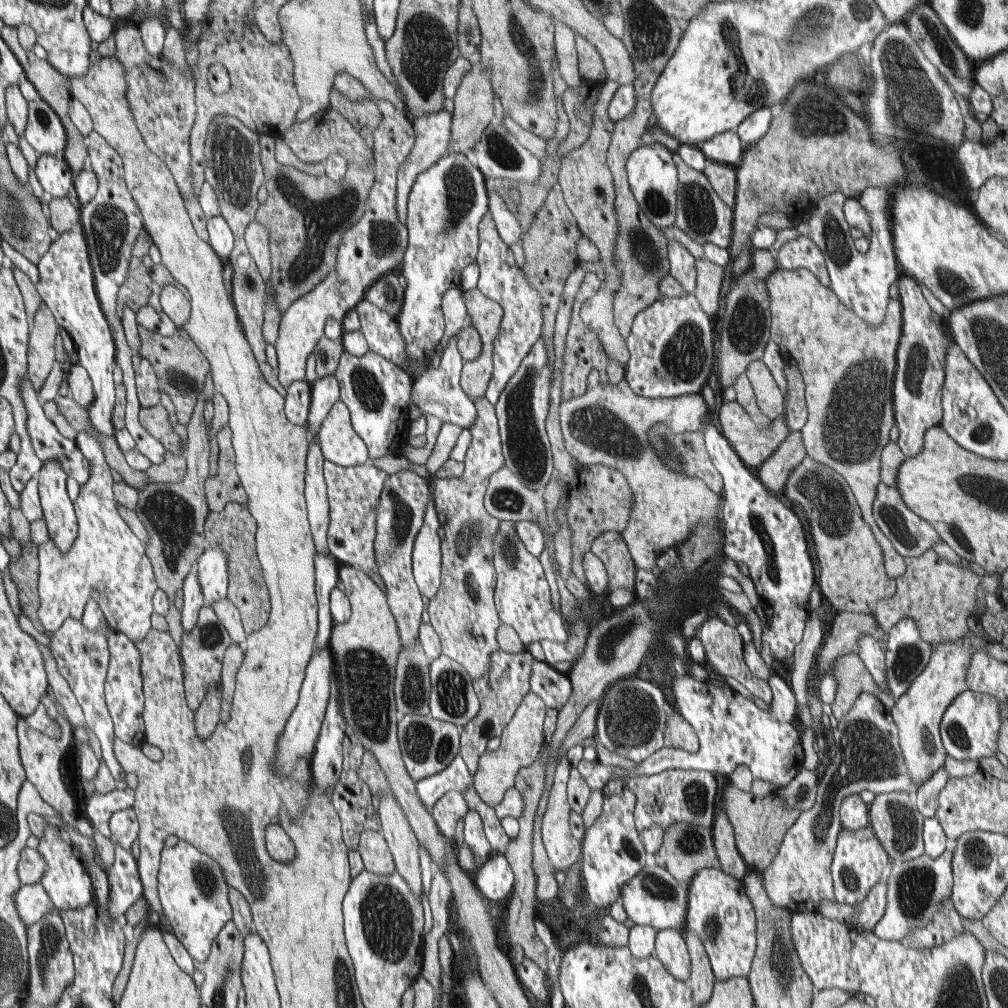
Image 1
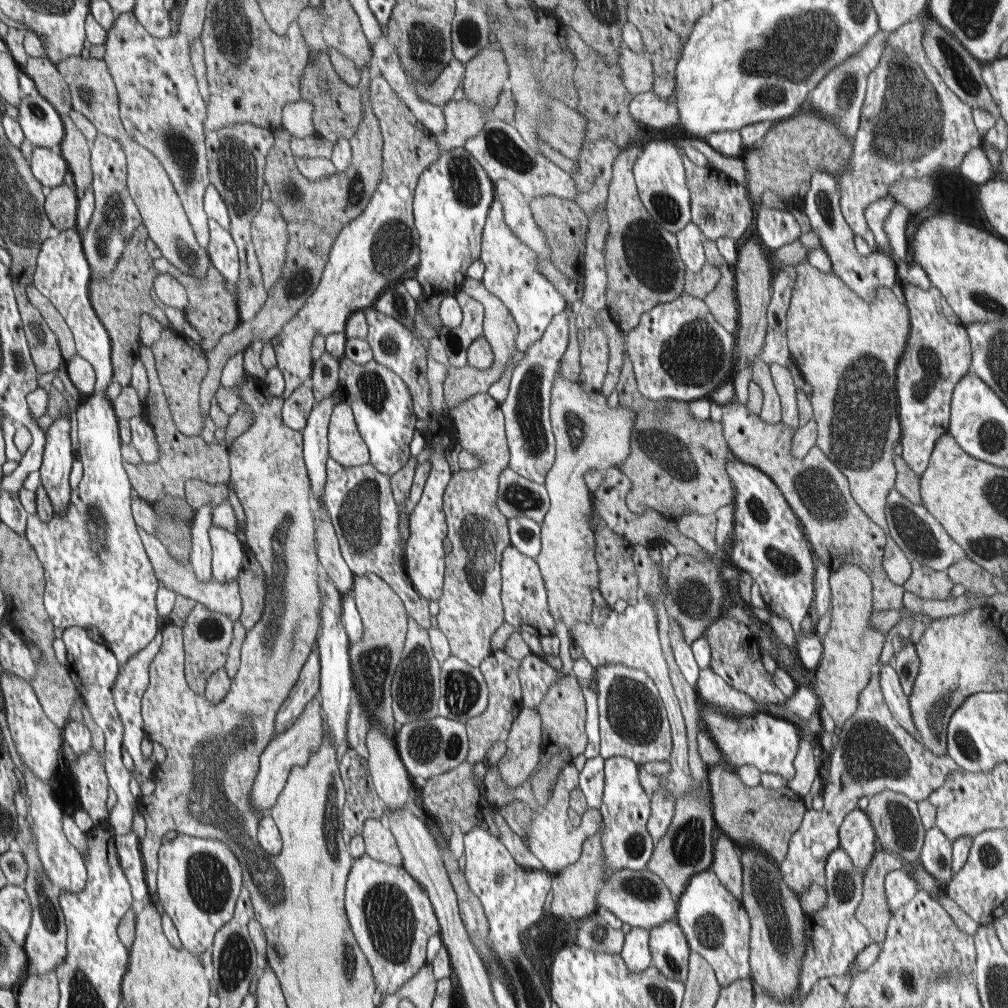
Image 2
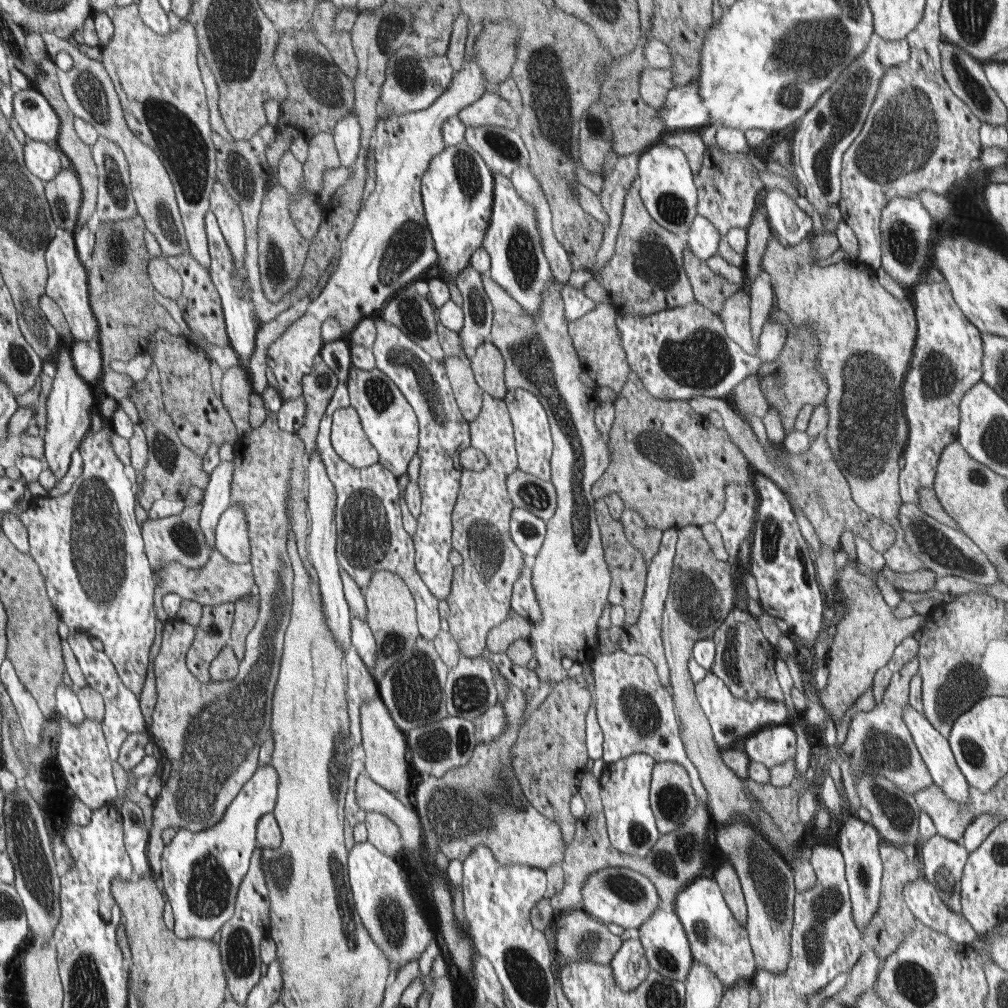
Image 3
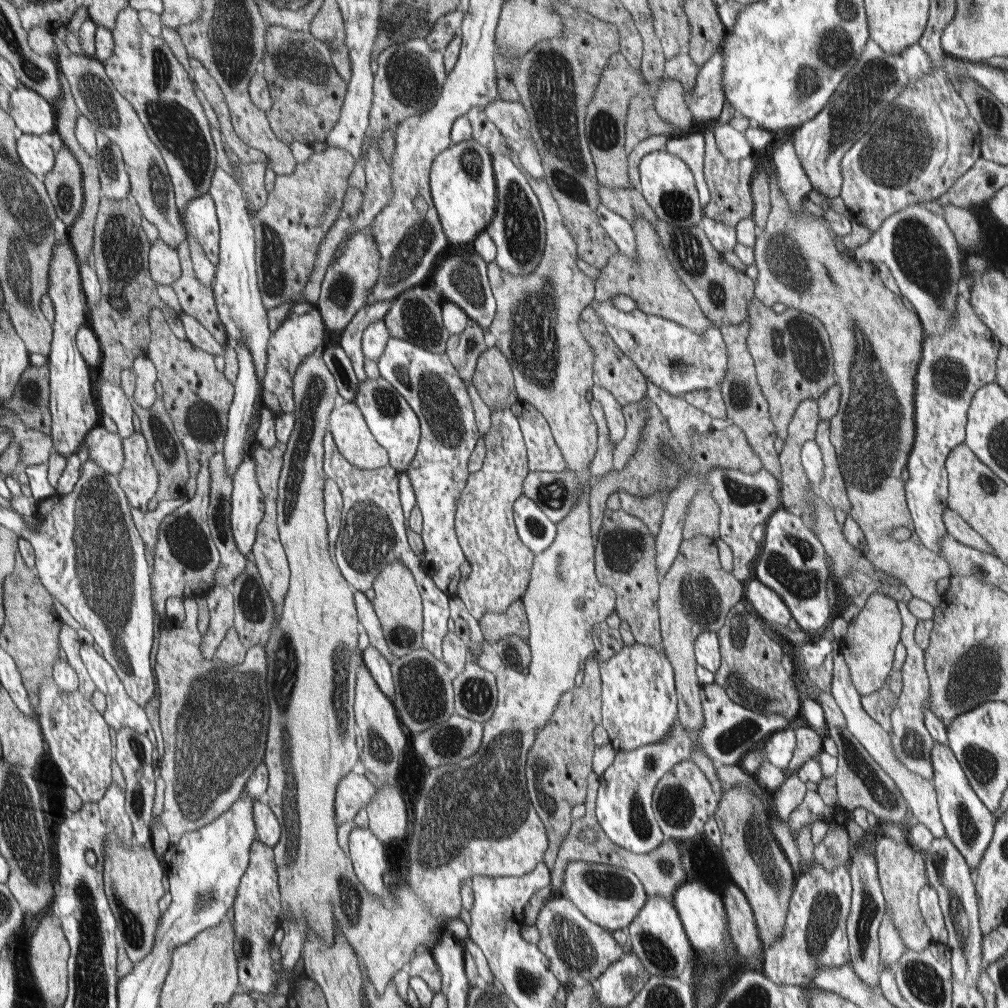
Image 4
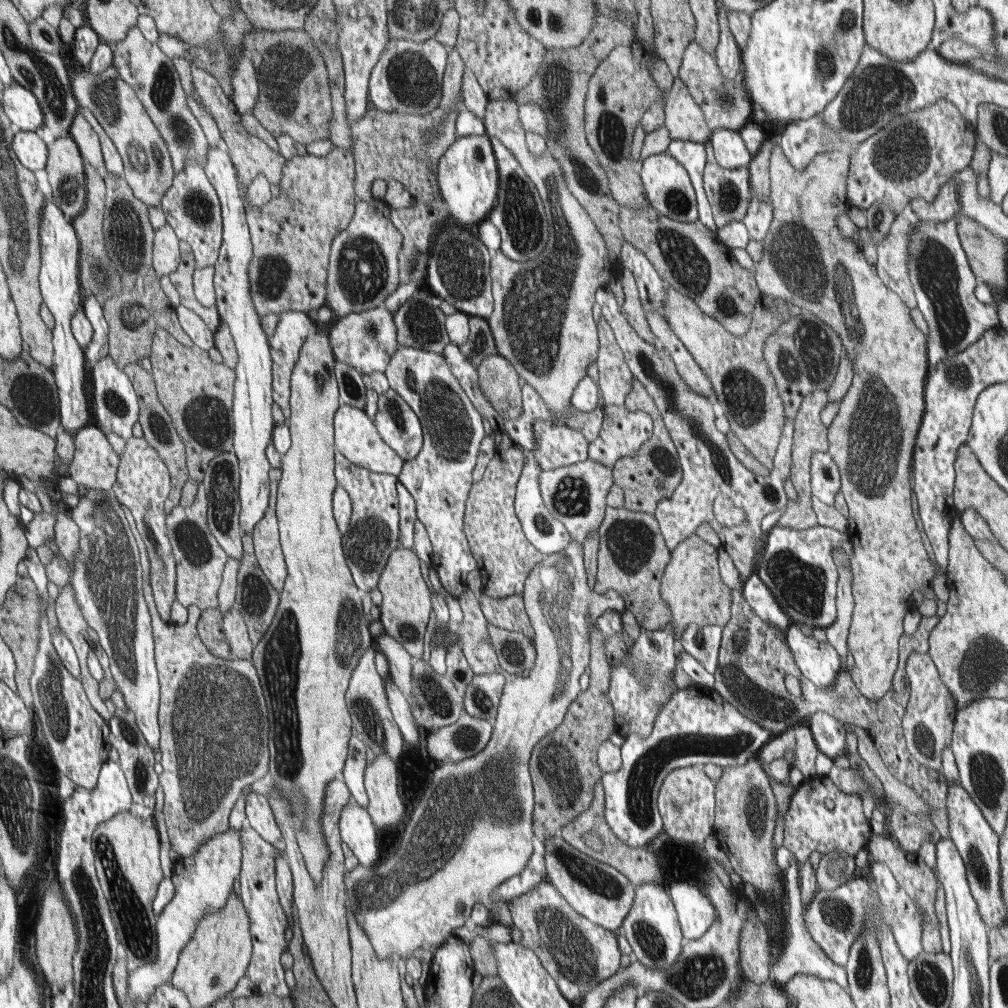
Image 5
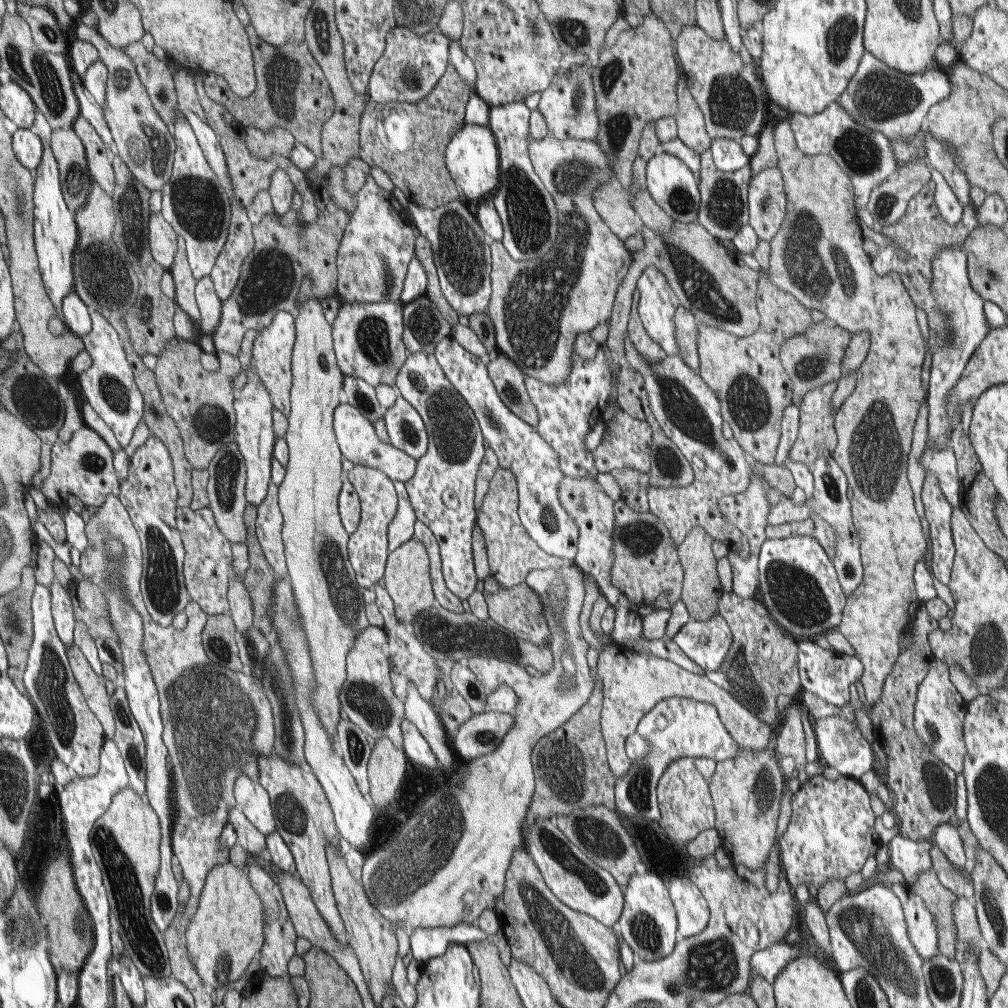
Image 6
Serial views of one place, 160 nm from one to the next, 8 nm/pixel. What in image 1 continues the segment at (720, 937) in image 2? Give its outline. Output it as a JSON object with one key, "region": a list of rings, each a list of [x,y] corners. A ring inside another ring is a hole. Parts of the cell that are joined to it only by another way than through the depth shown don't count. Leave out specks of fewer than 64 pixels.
{"region":[[[705,868],[692,878],[683,932],[691,932],[700,939],[717,980],[749,976],[757,943],[755,916],[742,880],[724,874],[720,868]]]}

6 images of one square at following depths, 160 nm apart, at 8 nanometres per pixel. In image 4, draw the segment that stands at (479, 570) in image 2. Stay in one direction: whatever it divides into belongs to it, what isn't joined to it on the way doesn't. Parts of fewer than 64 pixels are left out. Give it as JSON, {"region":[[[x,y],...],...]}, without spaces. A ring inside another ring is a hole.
{"region":[[[490,409],[492,426],[482,435],[486,445],[486,456],[478,472],[469,473],[469,477],[457,502],[455,512],[456,538],[471,564],[472,572],[457,584],[456,596],[462,599],[469,613],[477,620],[485,612],[503,613],[515,600],[521,599],[528,588],[535,552],[524,546],[518,538],[513,515],[514,501],[523,495],[523,482],[529,473],[528,453],[518,417],[511,409]]]}

